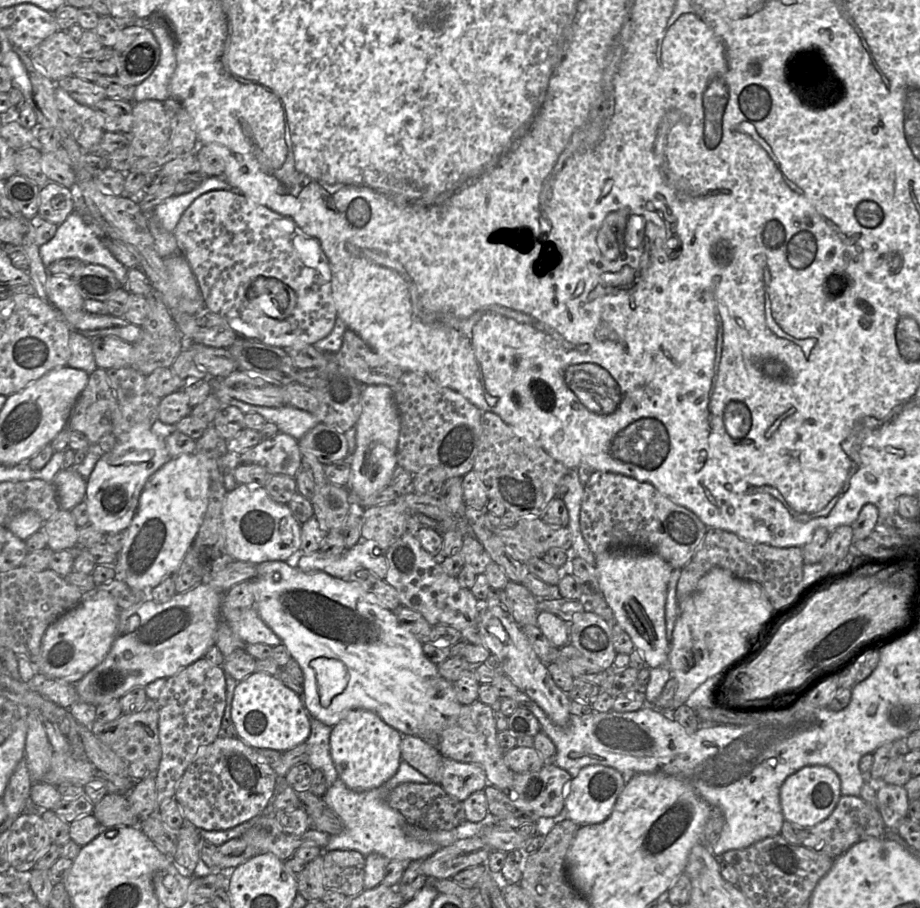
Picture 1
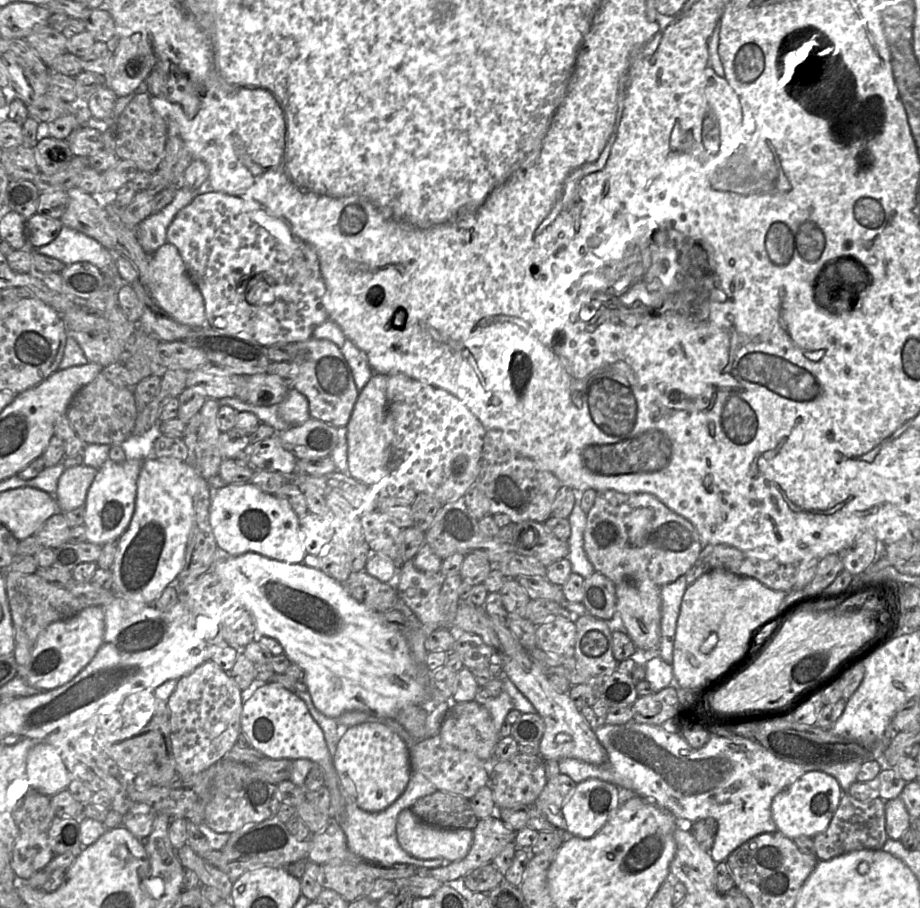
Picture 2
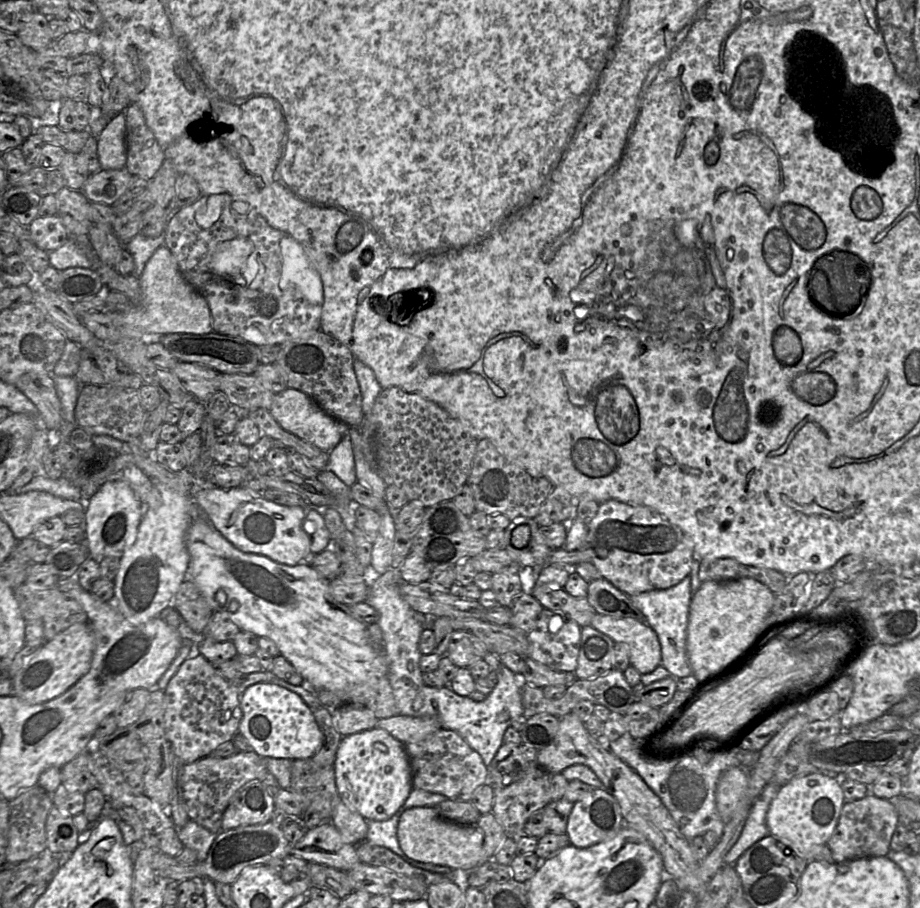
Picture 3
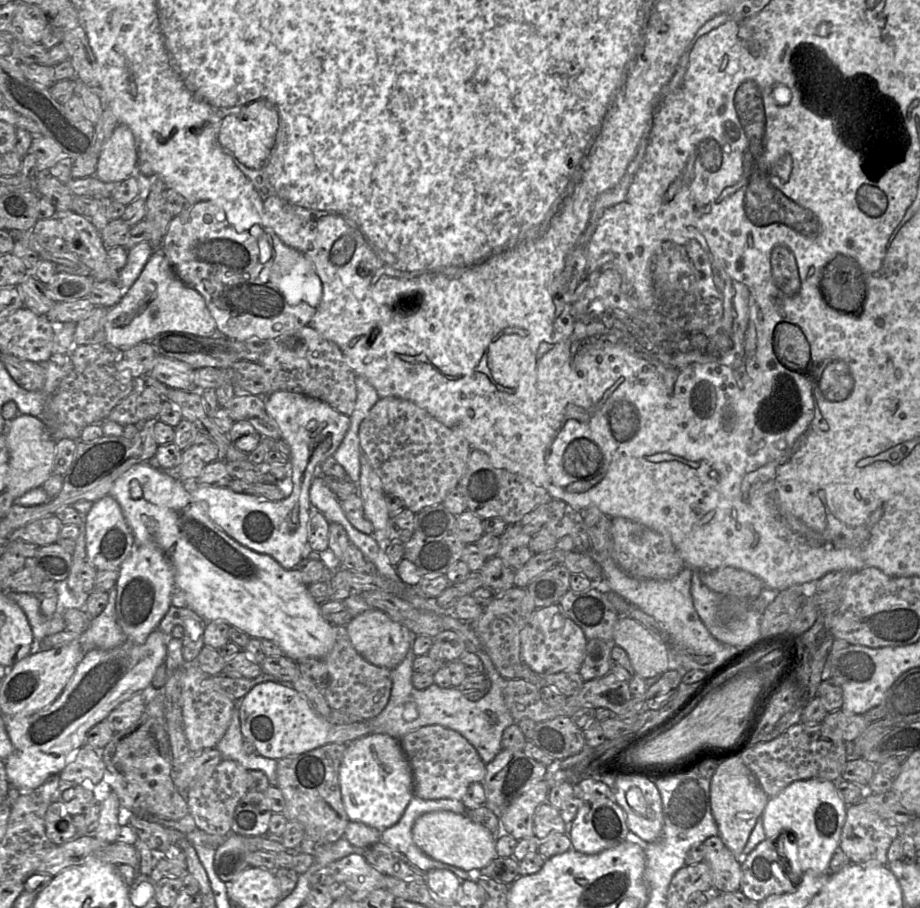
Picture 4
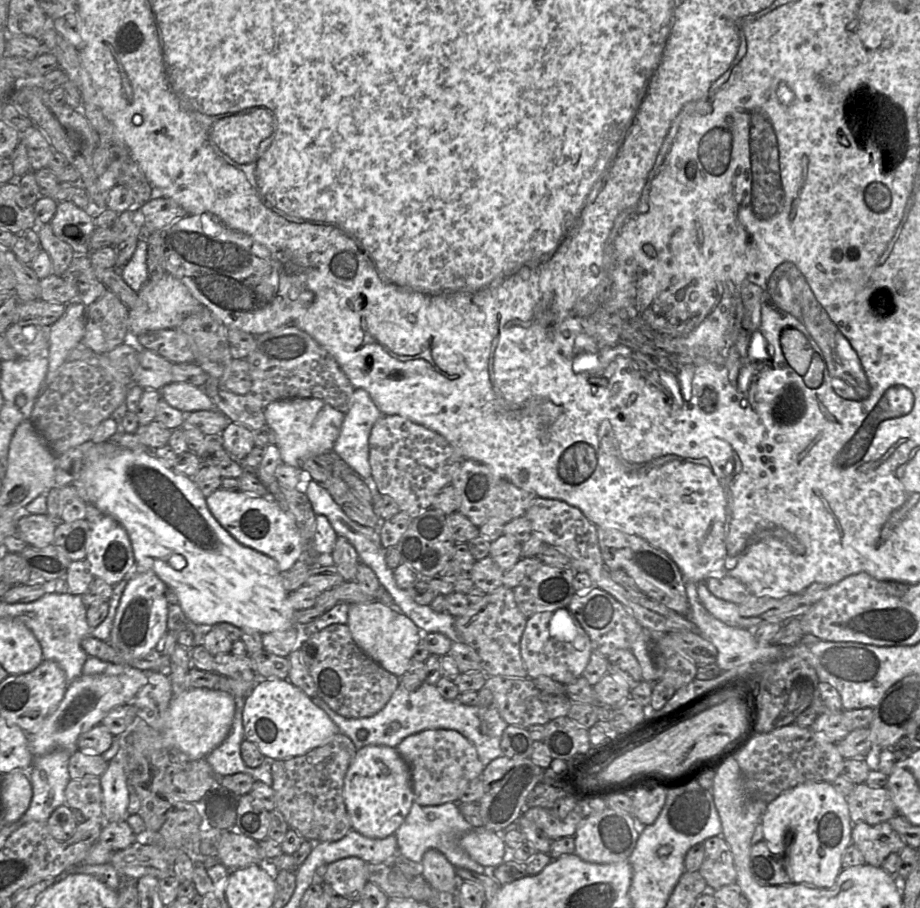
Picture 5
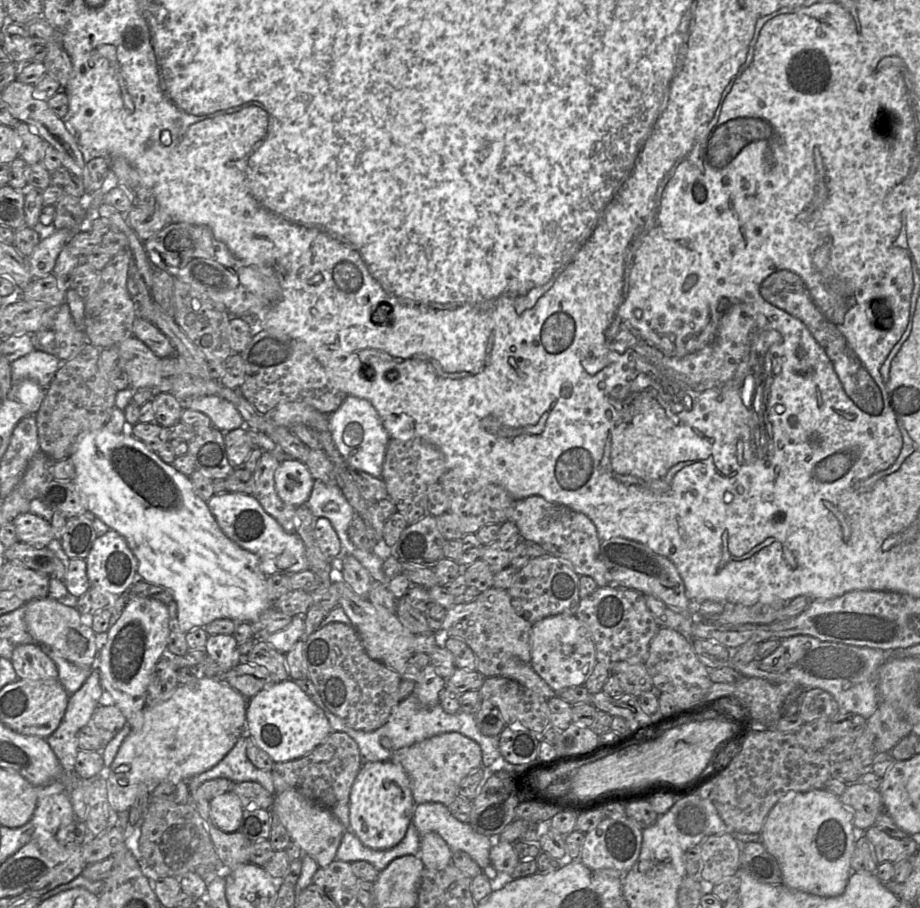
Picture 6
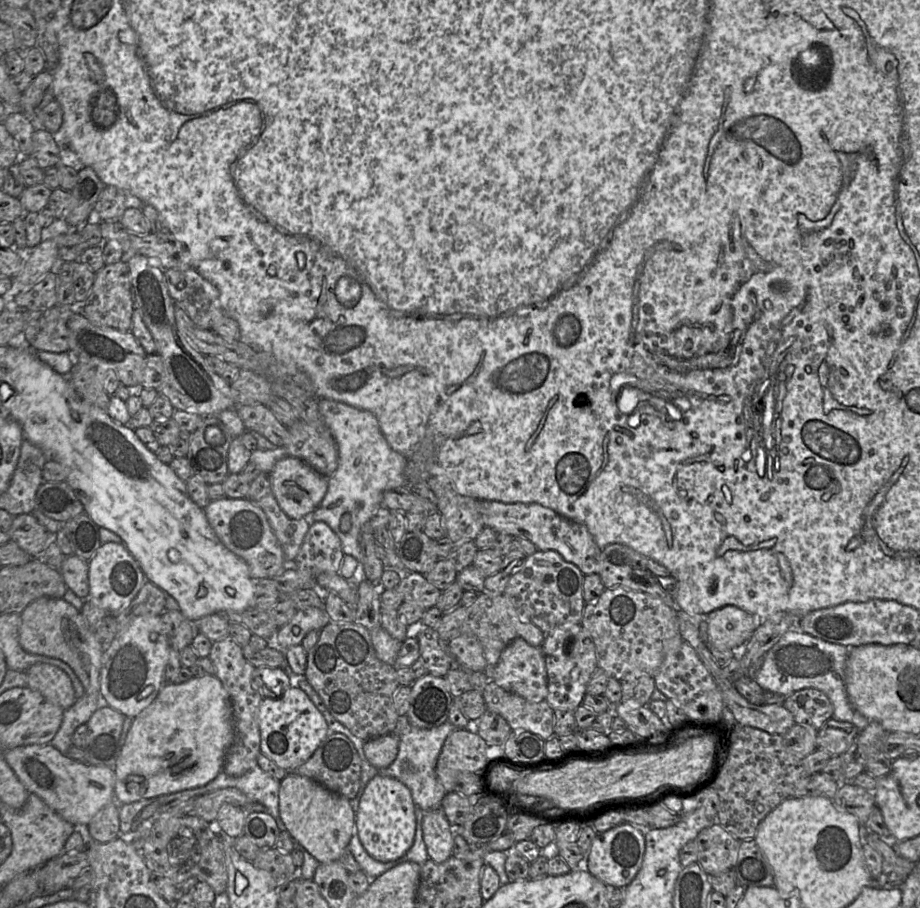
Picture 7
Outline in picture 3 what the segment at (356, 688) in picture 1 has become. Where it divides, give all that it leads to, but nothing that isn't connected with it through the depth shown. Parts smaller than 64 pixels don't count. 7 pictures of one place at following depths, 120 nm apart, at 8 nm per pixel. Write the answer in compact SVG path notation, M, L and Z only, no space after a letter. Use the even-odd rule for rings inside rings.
M203 516L193 520L186 534L190 555L188 578L201 591L213 611L224 611L242 631L272 640L280 655L289 661L313 691L338 691L353 688L388 676L388 666L382 651L371 643L367 626L349 615L349 606L326 599L329 581L322 578L311 565L288 566L253 553L245 553L227 541Z

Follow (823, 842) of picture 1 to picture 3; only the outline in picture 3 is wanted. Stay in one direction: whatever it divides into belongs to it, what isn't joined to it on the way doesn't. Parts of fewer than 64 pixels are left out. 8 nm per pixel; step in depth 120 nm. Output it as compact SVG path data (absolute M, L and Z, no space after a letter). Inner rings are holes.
M872 794L852 802L845 802L838 824L827 842L835 863L858 858L883 857L890 851L890 842L899 823L898 813L892 802Z

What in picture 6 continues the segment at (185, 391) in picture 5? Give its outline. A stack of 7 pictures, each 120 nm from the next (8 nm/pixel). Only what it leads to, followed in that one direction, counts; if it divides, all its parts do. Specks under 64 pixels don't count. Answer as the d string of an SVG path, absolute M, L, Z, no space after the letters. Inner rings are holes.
M205 395L184 401L184 408L206 414L215 428L226 433L245 426L234 404L218 395Z

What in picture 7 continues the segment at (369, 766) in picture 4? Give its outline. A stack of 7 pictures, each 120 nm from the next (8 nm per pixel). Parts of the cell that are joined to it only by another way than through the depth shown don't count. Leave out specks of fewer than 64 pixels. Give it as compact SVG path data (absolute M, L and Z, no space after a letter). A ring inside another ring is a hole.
M377 774L368 782L356 812L356 826L363 847L374 859L394 861L410 849L416 833L415 807L411 791L398 779Z

